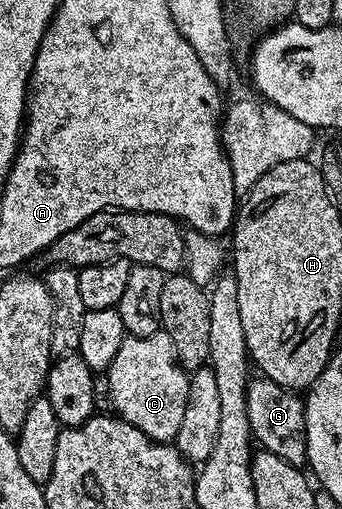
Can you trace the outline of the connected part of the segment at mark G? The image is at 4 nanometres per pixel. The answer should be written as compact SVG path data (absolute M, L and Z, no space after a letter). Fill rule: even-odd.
M260 375L250 376L245 394L247 395L249 430L253 433L254 442L266 453L279 455L279 459L287 459L287 463L292 465L304 466L307 462L307 415L304 400L294 390L285 389L279 383Z

